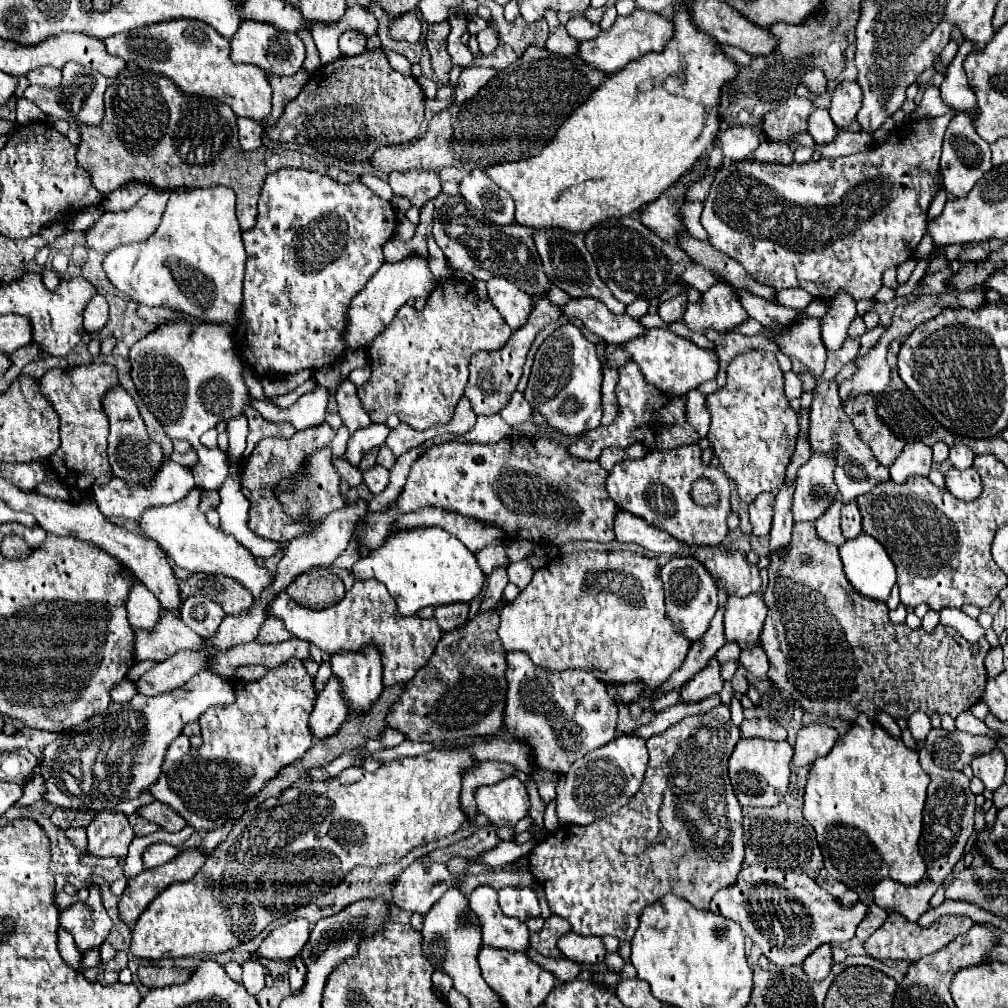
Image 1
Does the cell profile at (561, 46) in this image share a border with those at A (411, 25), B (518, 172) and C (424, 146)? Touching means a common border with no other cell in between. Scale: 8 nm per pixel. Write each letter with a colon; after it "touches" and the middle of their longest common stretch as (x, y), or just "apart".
A: apart
B: apart
C: touches (558, 54)

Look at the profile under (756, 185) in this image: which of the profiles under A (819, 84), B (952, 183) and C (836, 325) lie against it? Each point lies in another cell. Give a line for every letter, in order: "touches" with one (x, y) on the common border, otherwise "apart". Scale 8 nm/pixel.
A: apart
B: touches (942, 149)
C: touches (845, 292)

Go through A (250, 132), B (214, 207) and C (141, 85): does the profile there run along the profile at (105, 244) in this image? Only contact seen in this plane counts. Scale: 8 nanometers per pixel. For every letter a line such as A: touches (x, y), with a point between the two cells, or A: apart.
A: apart
B: touches (151, 235)
C: touches (158, 188)

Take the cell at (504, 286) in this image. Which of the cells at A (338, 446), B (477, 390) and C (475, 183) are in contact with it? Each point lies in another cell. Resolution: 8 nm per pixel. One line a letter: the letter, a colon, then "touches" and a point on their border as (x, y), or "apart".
A: apart
B: touches (527, 319)
C: apart

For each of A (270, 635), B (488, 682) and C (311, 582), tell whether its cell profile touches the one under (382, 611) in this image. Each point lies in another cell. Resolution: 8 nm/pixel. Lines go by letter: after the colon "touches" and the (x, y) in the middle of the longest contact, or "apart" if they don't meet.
A: touches (282, 623)
B: touches (434, 649)
C: touches (312, 608)

